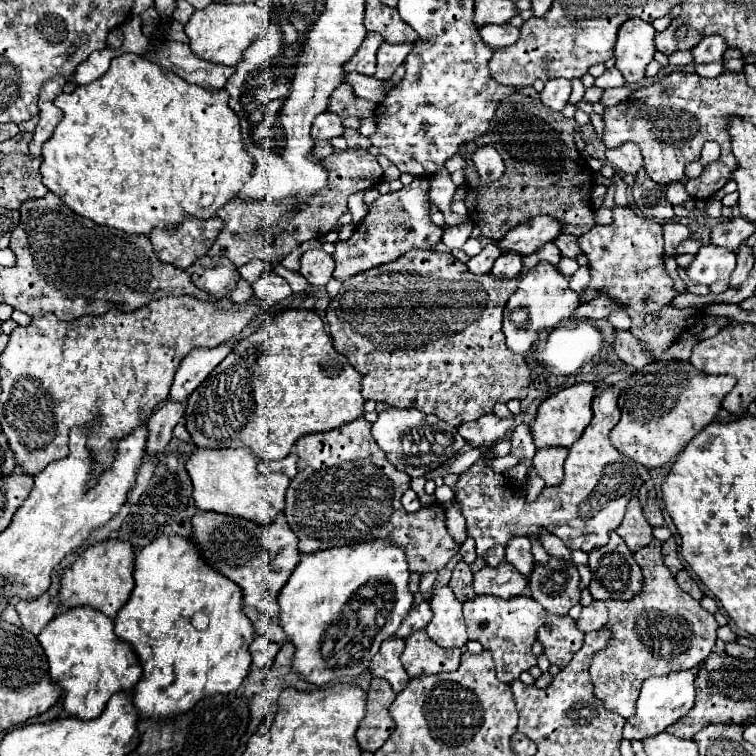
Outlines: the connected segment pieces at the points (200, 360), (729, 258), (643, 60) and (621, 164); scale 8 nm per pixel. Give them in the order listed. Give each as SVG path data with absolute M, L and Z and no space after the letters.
M230 343L218 345L218 347L208 347L208 349L196 349L190 355L184 357L182 365L178 367L174 375L174 383L170 389L172 401L186 401L188 395L208 377L208 373L232 351Z
M706 245L706 247L700 247L692 265L686 271L690 279L712 285L718 279L730 279L734 267L736 267L734 251L728 251L726 247Z
M628 19L622 23L616 41L616 67L628 83L638 83L644 77L646 65L654 59L656 29L642 19Z
M626 143L626 145L620 145L616 149L606 149L606 159L620 173L636 175L638 169L642 167L640 149L634 143Z

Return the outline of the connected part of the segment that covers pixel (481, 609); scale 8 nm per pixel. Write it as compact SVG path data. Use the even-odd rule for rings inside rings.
M480 595L464 603L464 619L468 625L470 639L482 643L496 663L496 675L504 683L512 683L522 671L536 665L536 655L532 653L532 643L538 637L538 629L546 623L546 611L532 597L512 597L500 599L494 595Z

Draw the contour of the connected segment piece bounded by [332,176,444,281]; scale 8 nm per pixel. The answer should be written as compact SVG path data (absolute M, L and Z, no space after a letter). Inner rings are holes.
M416 176L408 187L402 187L396 193L380 195L372 205L362 223L356 225L354 235L348 241L334 243L334 279L346 281L348 277L368 271L372 267L396 261L410 249L434 249L440 243L444 229L430 221L430 183L426 177Z

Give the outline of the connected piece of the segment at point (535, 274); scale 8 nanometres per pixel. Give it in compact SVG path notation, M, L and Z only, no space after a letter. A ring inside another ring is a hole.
M540 261L518 279L518 289L512 293L504 307L502 331L506 335L506 345L518 355L530 355L534 351L538 331L546 327L556 327L562 319L572 317L578 305L578 295L568 287L568 279L554 265Z

